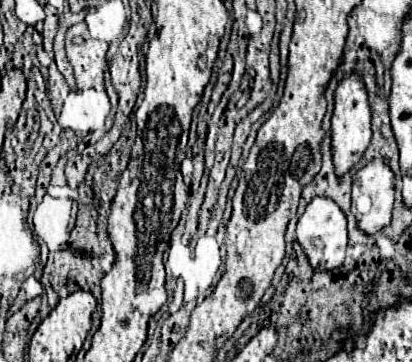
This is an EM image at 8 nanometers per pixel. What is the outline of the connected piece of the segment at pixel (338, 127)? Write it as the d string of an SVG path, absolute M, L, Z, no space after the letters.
M351 71L343 81L339 81L335 89L335 111L331 119L331 131L333 131L333 163L335 173L343 175L347 173L363 155L371 141L371 107L367 99L367 89L363 87L363 79Z

